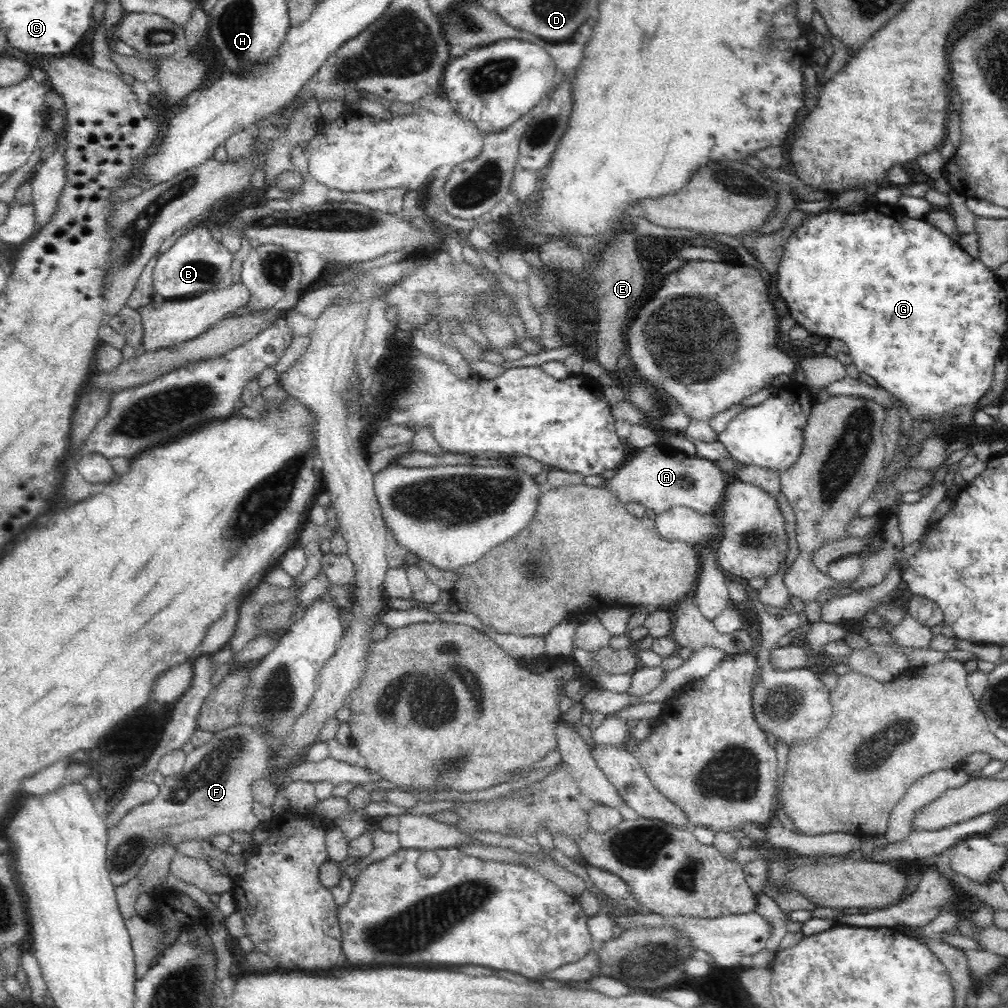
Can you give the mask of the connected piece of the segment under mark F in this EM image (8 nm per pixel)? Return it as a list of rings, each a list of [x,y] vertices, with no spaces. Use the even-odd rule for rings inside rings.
[[[235,724],[230,728],[226,728],[226,730],[222,730],[222,732],[214,733],[210,741],[200,747],[194,748],[192,752],[187,754],[182,771],[179,774],[165,777],[164,783],[159,788],[159,795],[152,803],[146,803],[130,810],[107,831],[106,869],[108,869],[108,876],[110,877],[112,884],[114,884],[115,887],[119,887],[125,882],[128,882],[131,878],[136,877],[140,867],[144,866],[144,862],[146,862],[148,856],[152,854],[152,851],[154,851],[159,845],[162,845],[165,841],[170,841],[170,845],[172,845],[172,847],[178,847],[178,844],[184,841],[212,841],[215,836],[220,834],[228,835],[230,832],[236,832],[236,830],[252,833],[256,826],[258,826],[259,821],[253,812],[253,803],[255,801],[253,800],[253,786],[251,785],[255,781],[258,781],[259,778],[270,778],[270,761],[272,760],[273,752],[274,750],[271,750],[271,748],[263,742],[263,734],[261,734],[257,728],[250,728],[248,726],[241,726],[238,724]]]

